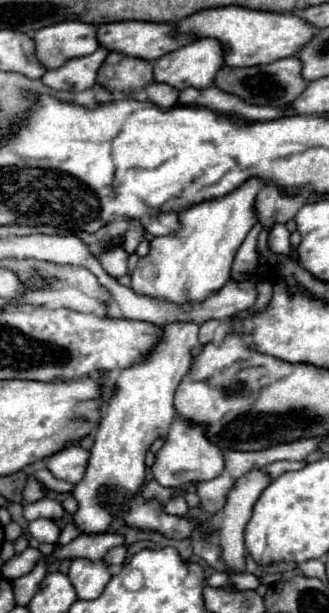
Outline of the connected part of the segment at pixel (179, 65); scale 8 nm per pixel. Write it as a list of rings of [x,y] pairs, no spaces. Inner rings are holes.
[[[196,39],[174,53],[162,55],[154,65],[154,81],[176,89],[204,89],[214,83],[222,67],[222,47],[214,39]]]

